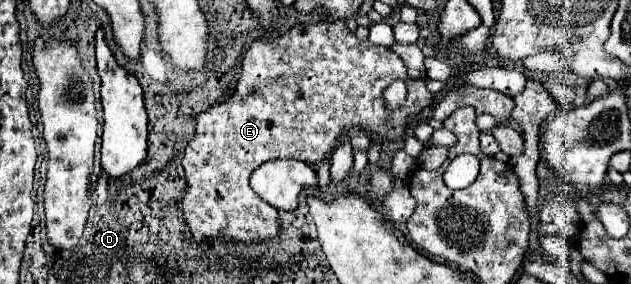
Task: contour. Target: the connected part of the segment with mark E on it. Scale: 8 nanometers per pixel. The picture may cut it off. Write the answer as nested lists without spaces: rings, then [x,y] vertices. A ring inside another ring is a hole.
[[[344,21],[294,25],[288,33],[278,35],[274,39],[256,39],[250,45],[250,57],[248,51],[244,55],[242,75],[236,93],[228,101],[218,103],[206,113],[198,115],[196,135],[188,143],[182,159],[186,181],[190,187],[182,199],[180,209],[198,243],[208,237],[228,237],[244,243],[256,239],[270,239],[278,235],[280,229],[278,211],[272,205],[264,203],[264,199],[260,199],[248,185],[248,179],[256,167],[276,157],[298,159],[308,165],[320,163],[328,159],[328,155],[338,145],[344,133],[350,133],[354,129],[364,129],[364,131],[374,131],[384,139],[396,139],[404,133],[406,119],[416,117],[426,107],[432,107],[434,119],[444,121],[448,115],[452,115],[458,107],[464,105],[474,107],[476,113],[488,113],[500,121],[506,121],[510,119],[510,113],[514,109],[514,99],[492,89],[480,89],[468,85],[448,91],[442,99],[434,103],[434,95],[426,89],[426,81],[406,77],[406,67],[396,53],[392,53],[388,47],[378,47],[370,41],[360,41],[354,33],[348,31]],[[396,79],[406,81],[408,95],[402,107],[390,111],[382,101],[382,93]]]

